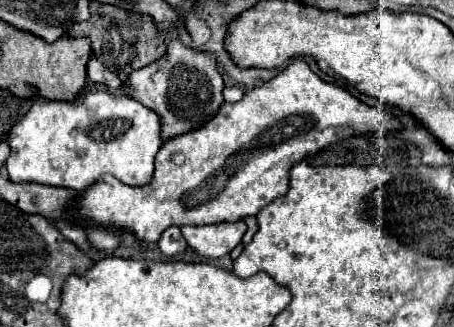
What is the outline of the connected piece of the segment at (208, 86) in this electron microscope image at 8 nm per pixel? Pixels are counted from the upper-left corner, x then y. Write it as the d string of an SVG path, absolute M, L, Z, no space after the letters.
M171 41L165 57L139 71L133 71L119 89L107 89L99 83L91 83L83 91L89 89L113 93L115 97L131 97L155 111L161 117L161 141L169 141L177 135L203 127L223 105L223 79L217 71L215 57L211 53L189 49L181 41Z

